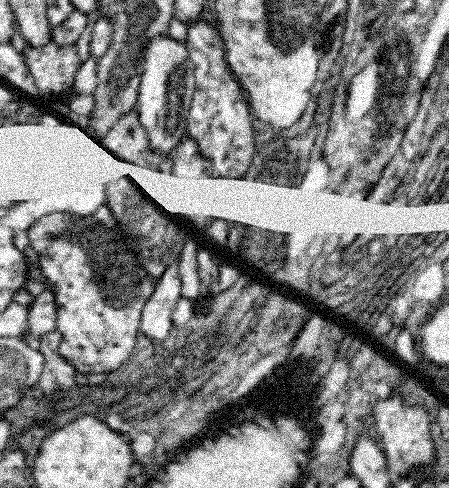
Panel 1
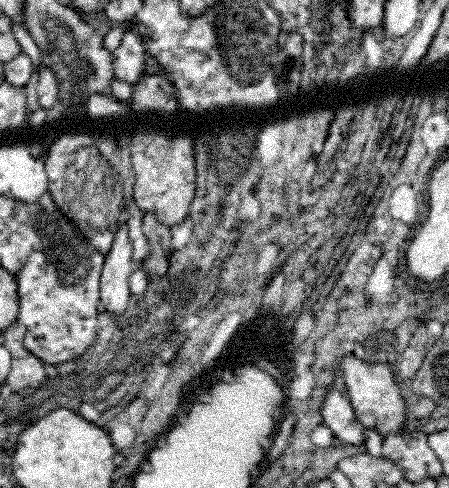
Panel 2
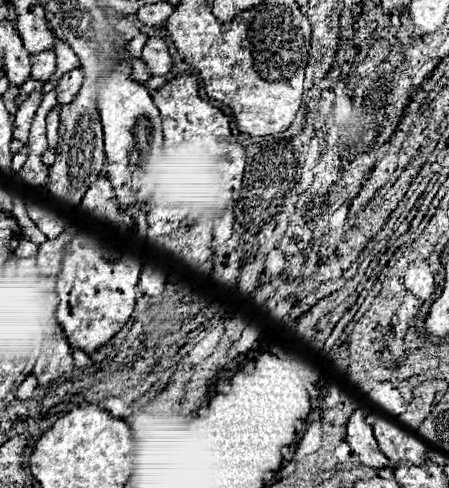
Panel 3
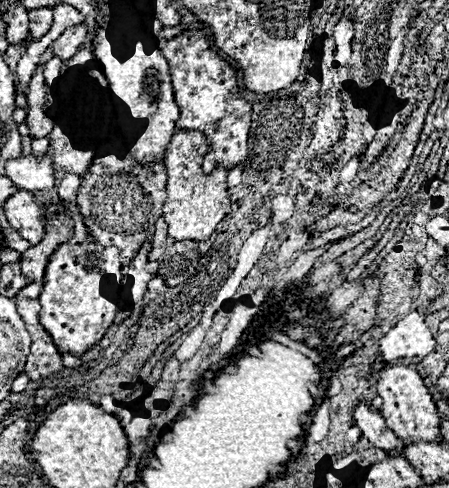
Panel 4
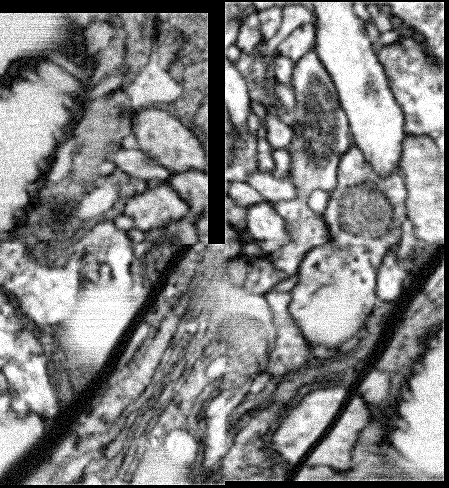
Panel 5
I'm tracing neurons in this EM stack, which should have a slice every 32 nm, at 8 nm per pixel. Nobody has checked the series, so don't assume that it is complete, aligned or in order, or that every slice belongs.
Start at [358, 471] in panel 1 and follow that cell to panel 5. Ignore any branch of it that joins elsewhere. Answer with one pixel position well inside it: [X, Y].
[137, 164]

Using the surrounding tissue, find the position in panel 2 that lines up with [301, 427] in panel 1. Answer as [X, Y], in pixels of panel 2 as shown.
[269, 377]

